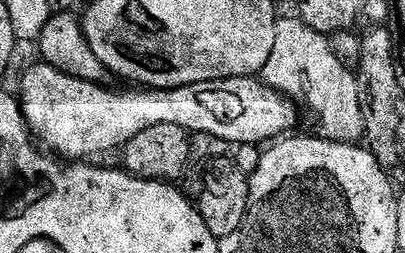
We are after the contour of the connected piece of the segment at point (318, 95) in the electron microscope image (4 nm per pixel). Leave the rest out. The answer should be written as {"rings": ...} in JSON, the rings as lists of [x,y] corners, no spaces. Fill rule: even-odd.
{"rings":[[[299,18],[277,19],[274,30],[274,50],[270,50],[266,58],[266,66],[258,73],[258,76],[263,83],[270,85],[273,90],[280,92],[284,97],[291,98],[297,105],[305,104],[309,114],[316,119],[316,124],[320,127],[319,135],[323,139],[337,140],[343,144],[354,144],[365,139],[364,115],[360,105],[356,73],[346,70],[346,66],[338,62],[332,49],[331,39],[325,33],[311,28],[303,20]]]}

